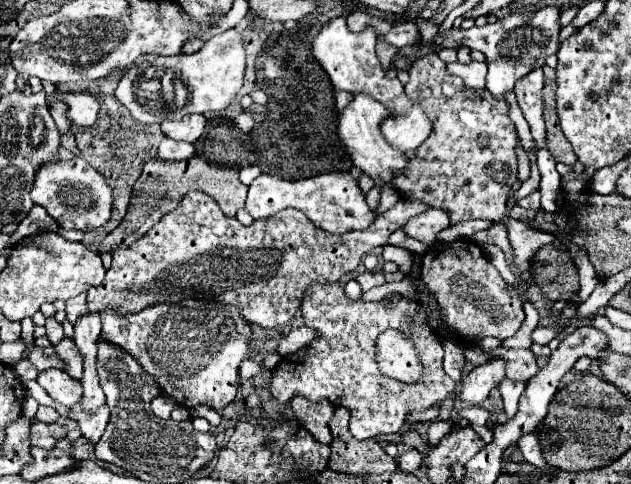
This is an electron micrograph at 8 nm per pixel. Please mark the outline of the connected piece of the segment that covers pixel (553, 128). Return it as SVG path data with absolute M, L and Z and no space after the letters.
M543 65L545 71L545 89L543 89L543 101L545 101L545 123L547 123L547 149L551 151L553 159L565 165L575 163L575 153L571 145L565 141L563 131L559 129L559 117L555 113L555 69Z

